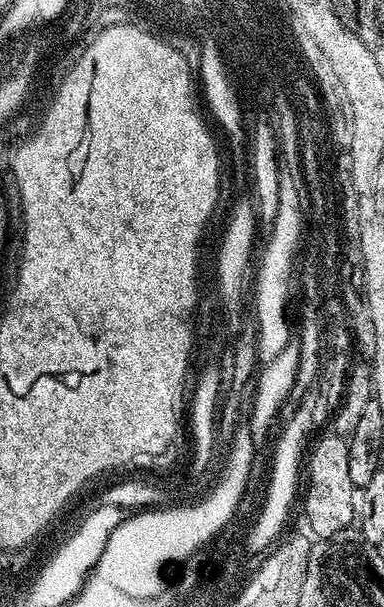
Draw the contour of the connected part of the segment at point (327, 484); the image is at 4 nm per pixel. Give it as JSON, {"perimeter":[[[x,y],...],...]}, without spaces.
{"perimeter":[[[330,436],[321,438],[312,447],[311,458],[307,461],[307,498],[303,501],[303,509],[307,512],[310,532],[319,539],[352,528],[357,517],[357,490],[353,479],[349,479],[349,447],[342,436]]]}

